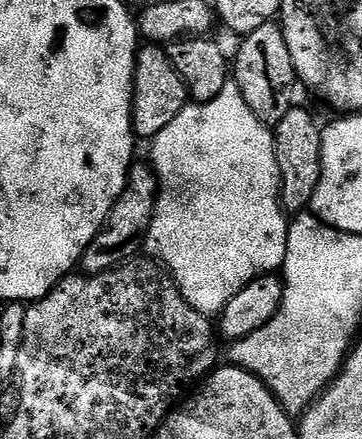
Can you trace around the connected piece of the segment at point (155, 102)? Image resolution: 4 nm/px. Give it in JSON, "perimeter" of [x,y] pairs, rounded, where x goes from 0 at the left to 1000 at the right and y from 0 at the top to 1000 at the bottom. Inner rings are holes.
{"perimeter":[[[401,96],[378,112],[373,141],[373,178],[367,180],[367,305],[381,321],[417,323],[453,296],[472,287],[511,239],[525,235],[522,207],[494,178],[494,159],[483,159],[483,141],[472,141],[464,116],[442,98]]]}

